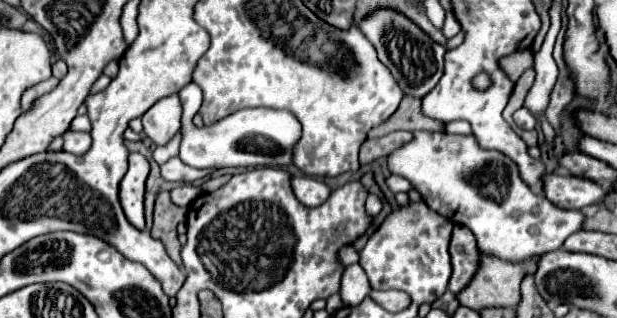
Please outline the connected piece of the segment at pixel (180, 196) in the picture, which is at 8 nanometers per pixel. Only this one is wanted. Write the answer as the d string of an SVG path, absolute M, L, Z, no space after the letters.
M177 186L177 188L171 190L171 200L173 200L173 204L185 208L185 206L189 206L199 194L201 194L201 186Z

